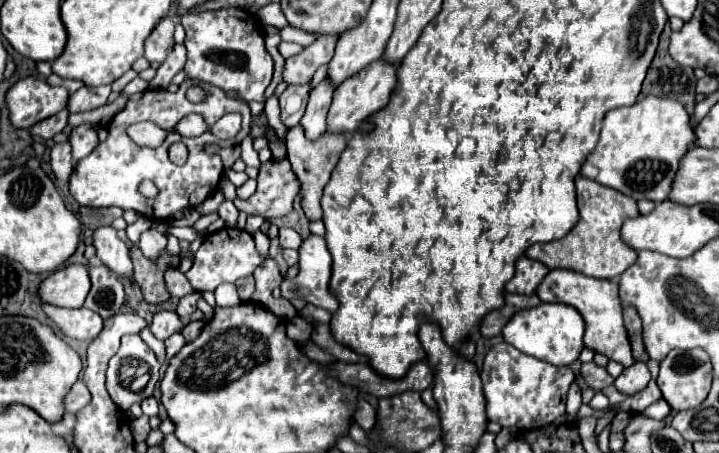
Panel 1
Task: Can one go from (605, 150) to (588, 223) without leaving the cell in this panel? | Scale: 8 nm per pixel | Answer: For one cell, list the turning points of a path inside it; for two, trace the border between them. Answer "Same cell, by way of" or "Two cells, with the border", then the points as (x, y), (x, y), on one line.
Two cells, with the border (579, 174), (589, 178), (589, 180), (595, 180), (595, 182), (599, 182), (603, 186), (614, 188), (625, 194), (625, 196), (630, 196), (637, 201)

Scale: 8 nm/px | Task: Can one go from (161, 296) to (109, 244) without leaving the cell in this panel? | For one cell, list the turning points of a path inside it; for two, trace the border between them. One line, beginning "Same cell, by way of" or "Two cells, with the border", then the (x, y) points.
Two cells, with the border (128, 250), (129, 256), (132, 260), (132, 267), (134, 267), (134, 277), (136, 280), (136, 284)

